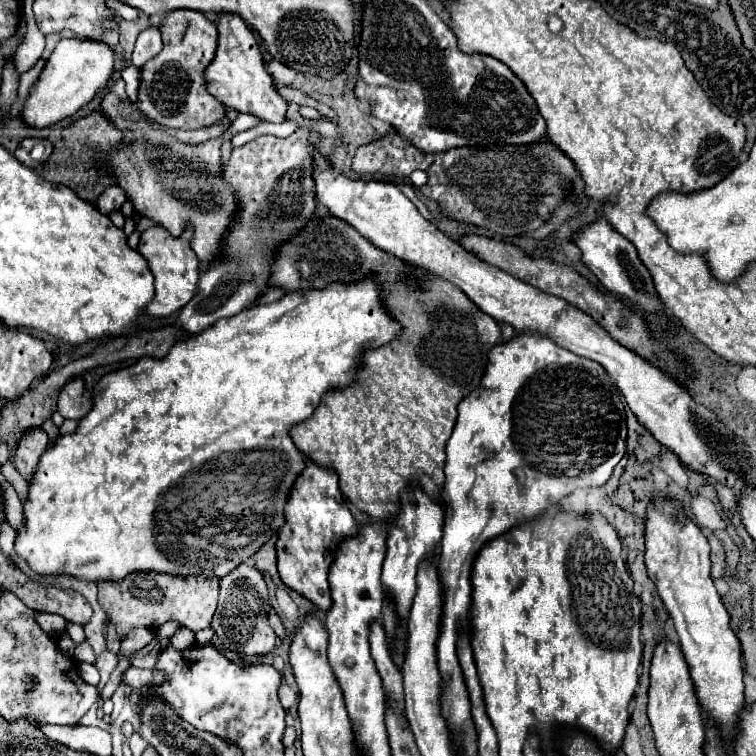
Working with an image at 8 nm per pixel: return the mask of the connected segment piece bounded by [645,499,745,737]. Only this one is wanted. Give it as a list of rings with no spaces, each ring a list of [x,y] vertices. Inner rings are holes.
[[[653,499],[647,505],[647,521],[645,521],[645,565],[647,573],[653,579],[653,583],[659,589],[659,595],[675,623],[675,631],[681,641],[681,649],[685,653],[685,659],[691,669],[691,677],[695,683],[695,691],[701,703],[701,709],[709,713],[723,733],[729,737],[737,731],[739,721],[739,709],[743,707],[745,695],[743,695],[743,663],[741,663],[741,647],[737,635],[729,627],[729,613],[713,585],[711,579],[711,561],[709,561],[709,543],[703,537],[701,529],[695,525],[693,519],[689,519],[683,511],[681,501],[669,501],[669,499]]]

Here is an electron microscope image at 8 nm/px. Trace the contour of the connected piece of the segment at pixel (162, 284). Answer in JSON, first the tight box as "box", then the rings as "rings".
{"box":[137,227,199,317],"rings":[[[149,227],[137,245],[137,251],[147,261],[153,277],[155,277],[155,299],[145,307],[145,315],[151,317],[169,317],[171,313],[179,311],[183,305],[187,305],[193,295],[199,281],[199,261],[197,255],[189,247],[189,233],[175,239],[165,231],[163,227]]]}

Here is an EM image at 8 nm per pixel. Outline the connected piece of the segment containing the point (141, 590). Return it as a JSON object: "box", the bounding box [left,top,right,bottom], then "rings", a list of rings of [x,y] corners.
{"box":[99,571,219,637],"rings":[[[135,571],[121,581],[101,581],[99,585],[99,603],[105,613],[111,617],[111,623],[117,627],[119,637],[125,637],[135,627],[157,629],[167,621],[179,621],[181,625],[199,631],[207,629],[217,607],[219,579],[201,579],[201,577],[175,577],[167,573],[147,573]]]}

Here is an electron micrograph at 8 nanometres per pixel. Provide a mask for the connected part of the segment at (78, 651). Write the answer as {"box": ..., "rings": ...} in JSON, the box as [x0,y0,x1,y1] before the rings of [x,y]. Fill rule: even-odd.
{"box":[75,641,97,663],"rings":[[[83,641],[81,645],[77,645],[75,647],[75,657],[79,659],[79,661],[85,661],[85,663],[95,663],[95,659],[97,659],[97,655],[95,655],[95,651],[91,649],[91,645],[87,643],[87,641]]]}

